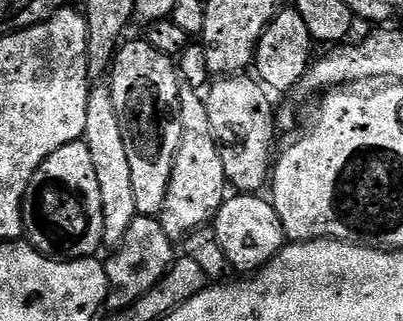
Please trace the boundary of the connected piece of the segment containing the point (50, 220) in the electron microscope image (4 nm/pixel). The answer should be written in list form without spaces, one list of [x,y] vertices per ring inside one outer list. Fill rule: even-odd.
[[[82,141],[62,145],[38,165],[34,177],[24,194],[23,238],[34,248],[51,259],[86,259],[97,254],[103,244],[103,211],[101,190],[90,152]]]

